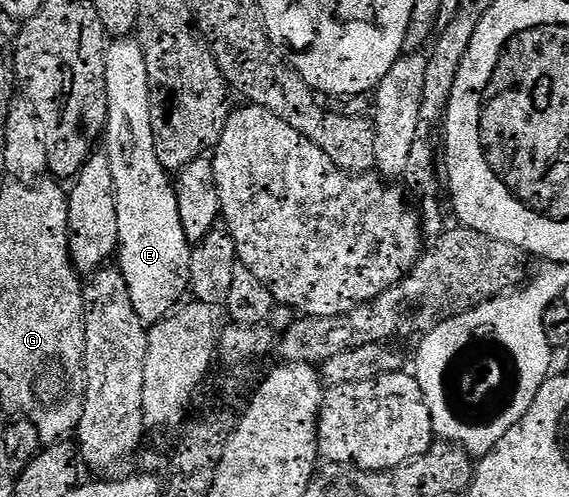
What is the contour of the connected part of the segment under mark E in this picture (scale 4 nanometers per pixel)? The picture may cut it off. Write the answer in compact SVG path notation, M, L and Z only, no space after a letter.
M136 37L118 38L108 43L105 52L105 99L107 124L103 152L111 164L119 220L116 257L121 258L119 269L123 280L127 280L127 292L131 296L135 316L139 316L141 322L152 324L173 313L186 297L184 294L189 290L191 272L191 243L184 235L179 220L174 183L163 164L159 164L155 152L147 62L143 60L143 48Z

